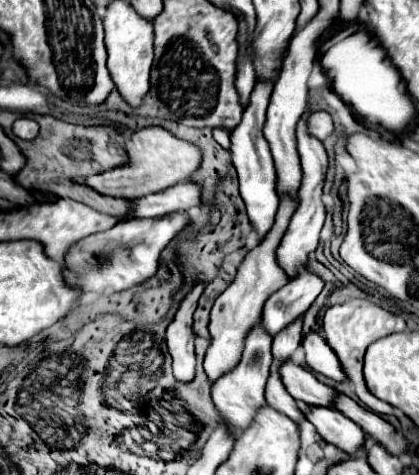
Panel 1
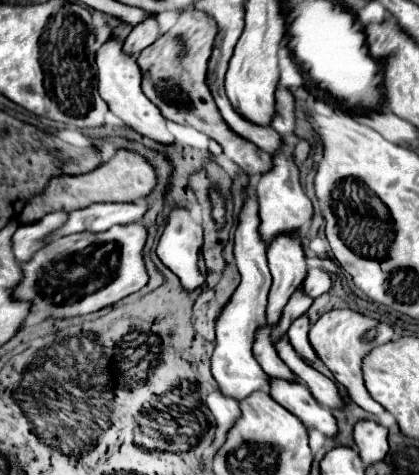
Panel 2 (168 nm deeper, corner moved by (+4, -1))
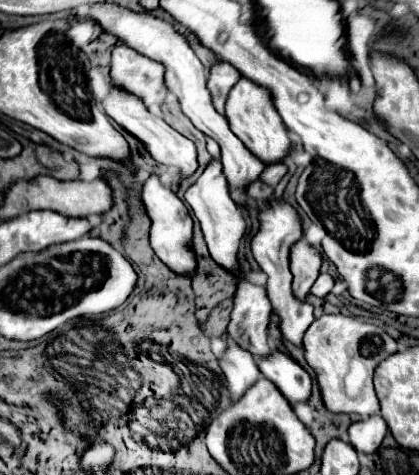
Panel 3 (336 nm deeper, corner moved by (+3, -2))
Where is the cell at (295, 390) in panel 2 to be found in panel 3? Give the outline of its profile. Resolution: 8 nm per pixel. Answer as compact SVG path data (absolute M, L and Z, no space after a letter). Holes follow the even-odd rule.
M273 351L267 357L257 359L257 365L261 373L277 385L277 389L287 397L291 405L309 399L311 377L289 353Z

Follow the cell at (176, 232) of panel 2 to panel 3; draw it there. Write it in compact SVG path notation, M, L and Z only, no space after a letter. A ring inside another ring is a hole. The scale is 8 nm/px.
M151 173L149 179L143 183L143 203L147 209L147 215L151 217L153 225L151 225L151 247L155 251L155 255L175 273L179 275L189 275L195 269L195 253L191 253L189 243L191 243L191 229L193 229L193 221L189 217L189 211L185 207L185 203L167 187L161 185L159 175Z

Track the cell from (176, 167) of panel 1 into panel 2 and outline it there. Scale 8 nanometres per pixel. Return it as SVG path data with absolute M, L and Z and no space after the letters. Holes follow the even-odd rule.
M120 148L112 160L108 160L106 164L98 166L96 170L88 172L88 174L80 174L80 176L58 176L52 178L50 184L46 186L42 196L34 196L28 200L28 204L24 206L24 210L20 212L20 222L28 224L28 222L36 222L38 218L56 212L56 210L78 210L78 208L86 208L98 202L136 202L136 200L144 200L158 184L158 176L156 176L156 168L138 152L132 152L128 148Z

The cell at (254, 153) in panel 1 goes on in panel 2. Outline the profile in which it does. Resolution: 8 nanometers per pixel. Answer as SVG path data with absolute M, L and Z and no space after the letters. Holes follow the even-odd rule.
M246 186L246 200L242 212L238 216L238 226L234 234L234 258L236 266L242 274L242 282L232 294L226 310L218 318L216 324L216 348L212 356L212 374L218 382L218 390L234 400L244 400L252 392L270 390L270 378L260 368L258 360L254 358L254 330L258 326L266 326L266 302L268 292L272 286L272 274L266 262L266 242L262 242L262 234L258 230L258 196L254 194L254 186Z

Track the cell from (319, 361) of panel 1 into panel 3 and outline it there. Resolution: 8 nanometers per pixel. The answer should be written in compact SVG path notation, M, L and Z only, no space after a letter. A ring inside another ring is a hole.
M271 201L265 207L265 213L259 215L261 227L259 233L253 237L251 249L253 249L253 257L259 263L261 271L267 273L267 297L273 305L273 313L279 317L279 331L281 335L291 341L293 345L301 345L301 339L307 331L307 327L313 323L313 307L305 301L299 301L297 297L293 297L291 291L291 273L289 273L289 249L293 247L295 239L301 239L303 235L303 227L299 221L297 211L287 205L285 201Z

